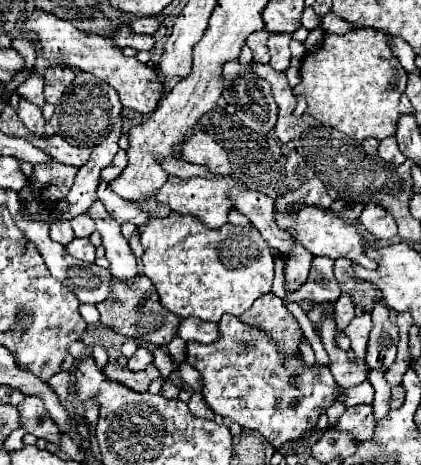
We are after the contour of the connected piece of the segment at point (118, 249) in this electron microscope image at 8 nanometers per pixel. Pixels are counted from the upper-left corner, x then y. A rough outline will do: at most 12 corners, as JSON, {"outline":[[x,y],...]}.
{"outline":[[100,200],[88,208],[112,276],[138,276],[136,258]]}

